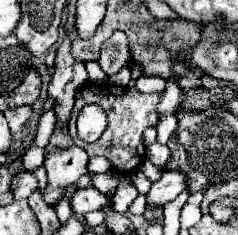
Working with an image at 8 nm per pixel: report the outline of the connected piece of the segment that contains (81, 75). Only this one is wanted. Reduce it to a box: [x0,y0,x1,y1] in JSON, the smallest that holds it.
[48,35,88,125]

